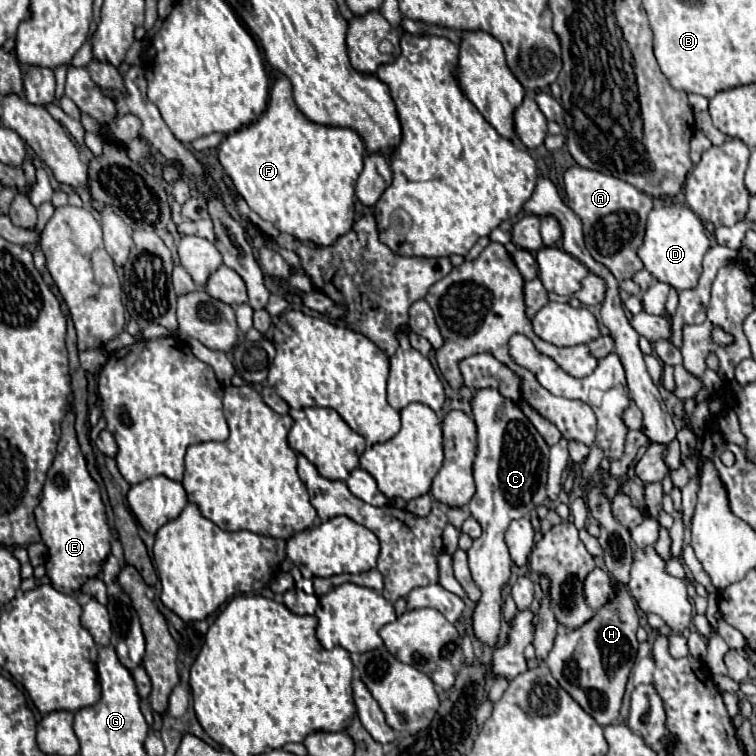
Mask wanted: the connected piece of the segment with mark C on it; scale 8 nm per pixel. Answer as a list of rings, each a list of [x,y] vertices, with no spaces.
[[[477,389],[473,399],[471,399],[471,409],[473,409],[473,421],[477,425],[477,453],[475,453],[475,461],[473,461],[473,477],[475,477],[475,485],[477,485],[477,493],[469,503],[471,515],[479,521],[479,525],[483,527],[483,535],[479,539],[473,541],[473,547],[467,551],[467,563],[473,575],[473,581],[477,583],[477,587],[481,589],[481,599],[477,601],[475,609],[473,609],[473,635],[489,647],[497,645],[497,635],[499,635],[499,625],[501,625],[501,593],[509,583],[511,577],[511,557],[505,545],[505,531],[509,527],[509,523],[513,519],[525,517],[529,515],[537,503],[535,497],[539,499],[539,505],[547,499],[545,493],[545,485],[547,485],[547,465],[549,465],[549,445],[545,443],[545,439],[541,439],[539,431],[529,423],[529,419],[523,415],[523,411],[519,409],[519,405],[515,405],[511,399],[503,397],[497,389]]]

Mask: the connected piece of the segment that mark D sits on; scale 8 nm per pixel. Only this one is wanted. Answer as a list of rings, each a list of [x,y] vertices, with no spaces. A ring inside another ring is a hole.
[[[671,205],[671,207],[653,209],[649,213],[647,233],[643,245],[639,247],[639,257],[645,269],[655,279],[671,285],[677,291],[683,291],[697,287],[699,275],[703,271],[701,261],[707,249],[709,249],[709,237],[701,219],[685,205]]]

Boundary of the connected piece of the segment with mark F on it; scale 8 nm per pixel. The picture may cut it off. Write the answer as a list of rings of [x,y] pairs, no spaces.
[[[277,79],[271,89],[267,111],[250,125],[227,135],[219,147],[219,163],[231,177],[235,189],[247,205],[265,221],[271,221],[281,233],[293,235],[299,241],[331,245],[353,227],[353,197],[355,181],[363,169],[365,145],[361,137],[345,127],[323,127],[309,121],[297,107],[291,95],[291,81]]]

